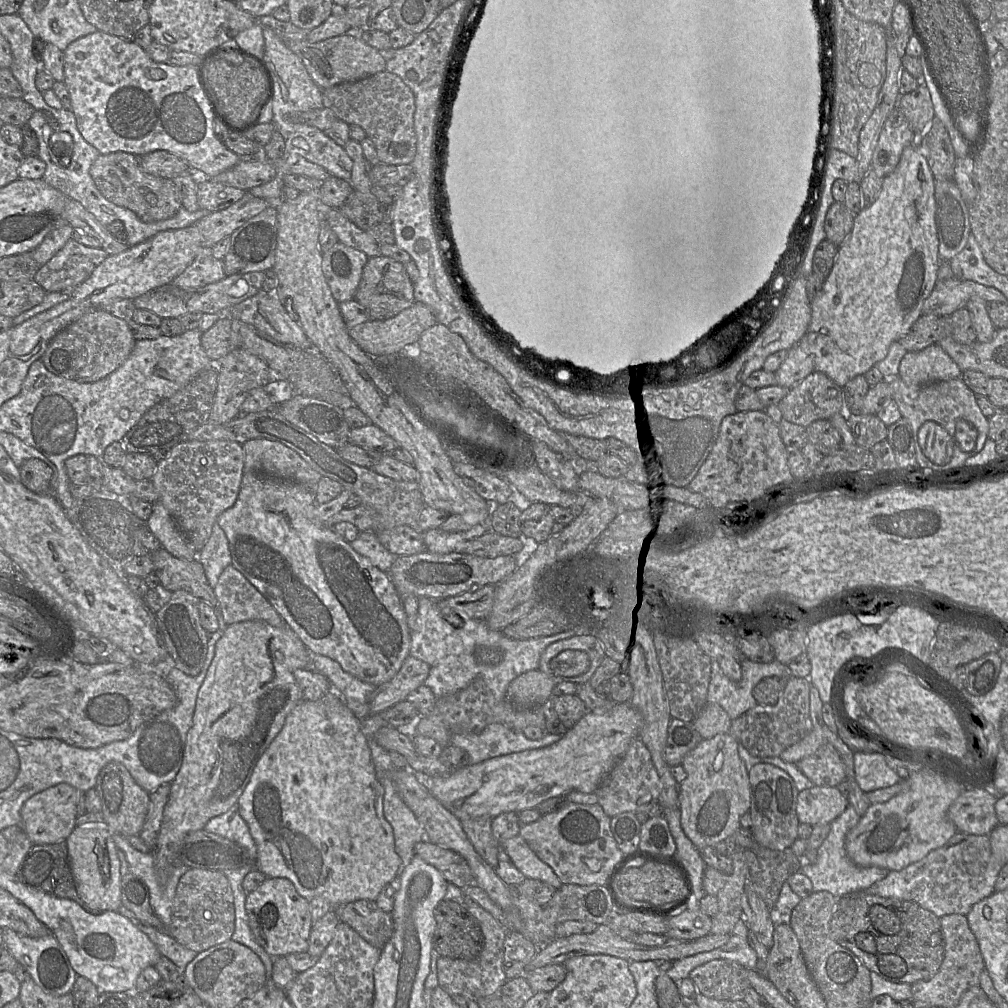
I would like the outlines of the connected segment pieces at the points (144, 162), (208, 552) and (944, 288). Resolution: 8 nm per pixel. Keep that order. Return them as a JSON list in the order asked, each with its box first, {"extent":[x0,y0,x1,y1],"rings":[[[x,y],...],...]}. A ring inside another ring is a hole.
[{"extent":[139,150,191,179],"rings":[[[156,150],[140,156],[139,164],[144,172],[168,179],[191,172],[184,161],[164,150]]]},{"extent":[197,525,231,588],"rings":[[[213,525],[211,536],[198,552],[197,560],[204,567],[209,585],[214,588],[223,570],[231,564],[228,539],[223,529]]]},{"extent":[922,277,1007,317],"rings":[[[951,277],[937,282],[923,304],[922,314],[949,317],[958,309],[966,307],[972,297],[979,297],[985,302],[1007,303],[1005,295],[993,287]]]}]

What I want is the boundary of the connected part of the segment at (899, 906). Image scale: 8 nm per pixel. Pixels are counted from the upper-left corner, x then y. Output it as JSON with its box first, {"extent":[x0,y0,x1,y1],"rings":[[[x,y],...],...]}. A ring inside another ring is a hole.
{"extent":[831,890,945,984],"rings":[[[865,890],[847,893],[837,900],[831,921],[831,937],[852,951],[872,972],[885,980],[913,984],[931,979],[940,969],[945,955],[945,941],[940,918],[913,901],[885,898]],[[873,905],[892,910],[901,920],[901,930],[894,935],[878,931],[870,919]]]}

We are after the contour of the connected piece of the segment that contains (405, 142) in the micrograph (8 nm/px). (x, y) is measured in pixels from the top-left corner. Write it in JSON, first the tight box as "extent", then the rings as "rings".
{"extent":[322,71,417,165],"rings":[[[382,71],[357,81],[344,82],[323,89],[322,101],[324,108],[330,109],[338,119],[347,124],[360,126],[367,137],[373,142],[378,162],[387,165],[410,164],[416,155],[417,137],[414,128],[415,97],[412,90],[396,74]]]}

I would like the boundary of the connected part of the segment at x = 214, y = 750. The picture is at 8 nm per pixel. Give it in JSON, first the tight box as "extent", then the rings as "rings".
{"extent":[152,620,314,883],"rings":[[[255,620],[237,622],[228,625],[216,642],[213,659],[197,693],[182,763],[170,783],[169,797],[152,852],[161,883],[167,879],[171,866],[182,865],[178,862],[178,850],[184,837],[189,832],[202,830],[211,818],[223,814],[237,803],[257,761],[282,729],[288,714],[303,700],[293,674],[297,669],[314,670],[312,653],[289,626],[275,627]]]}

